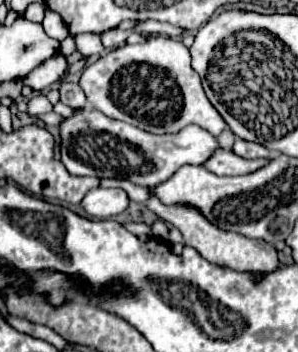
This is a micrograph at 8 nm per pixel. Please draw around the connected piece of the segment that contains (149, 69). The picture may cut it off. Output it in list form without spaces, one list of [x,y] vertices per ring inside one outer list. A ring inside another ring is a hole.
[[[148,35],[144,43],[136,43],[136,45],[122,45],[106,55],[102,55],[96,63],[88,65],[82,71],[80,77],[80,87],[86,95],[86,101],[96,107],[98,111],[102,111],[106,117],[110,119],[120,119],[126,121],[138,129],[144,129],[148,133],[154,135],[166,135],[166,133],[178,133],[180,129],[184,129],[186,125],[198,125],[202,129],[206,129],[208,133],[212,133],[214,137],[218,137],[228,125],[226,121],[220,117],[220,113],[214,109],[214,105],[208,101],[200,77],[198,73],[192,69],[190,65],[190,51],[182,45],[182,41],[172,39],[172,37],[154,37]]]

